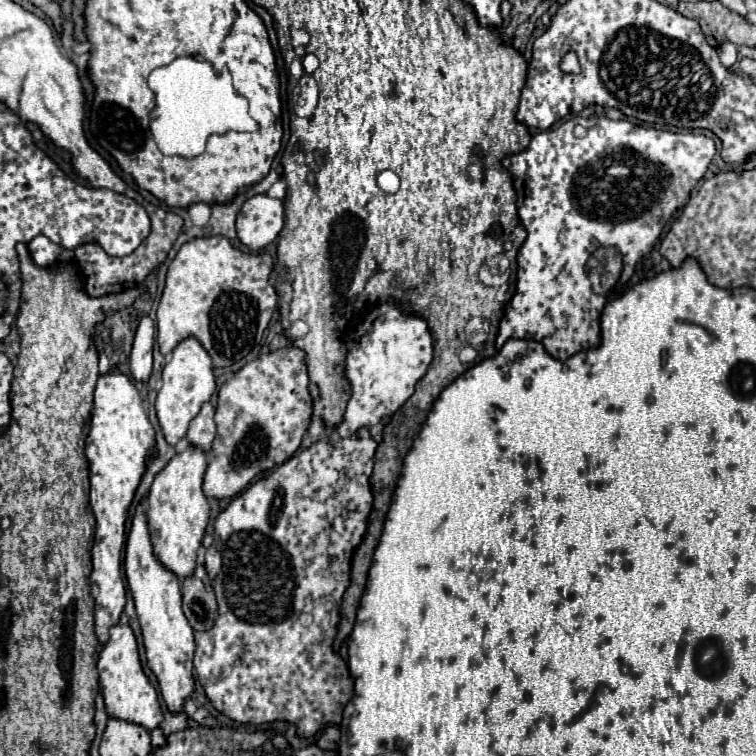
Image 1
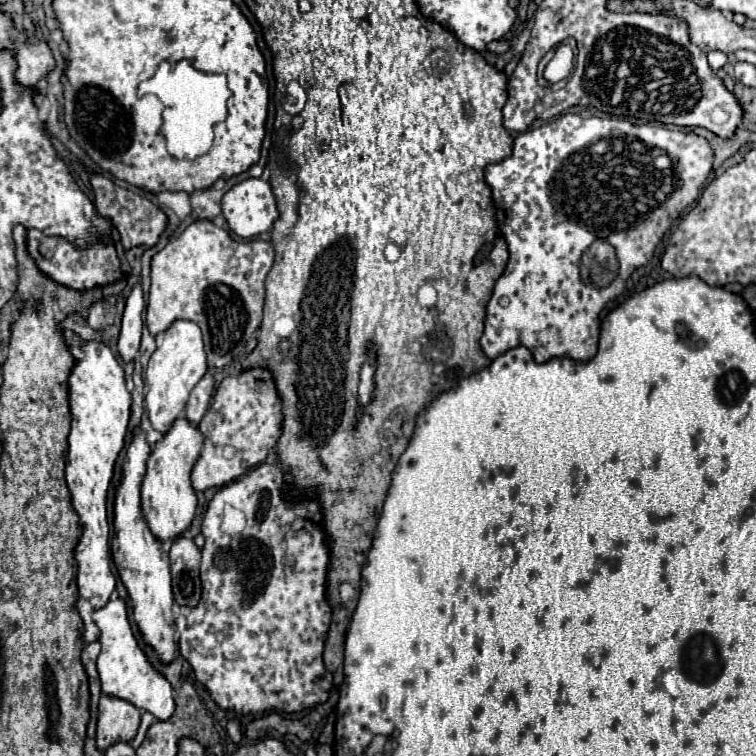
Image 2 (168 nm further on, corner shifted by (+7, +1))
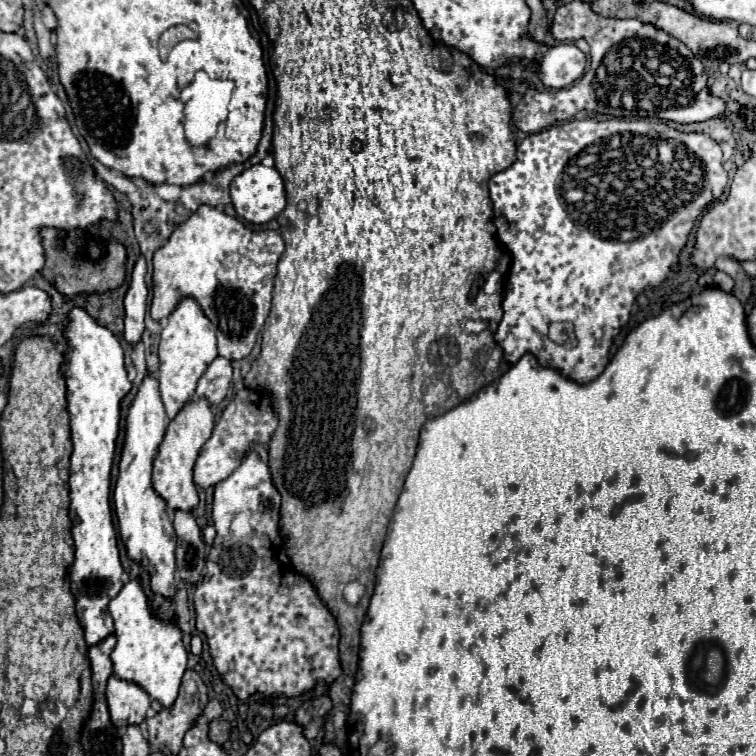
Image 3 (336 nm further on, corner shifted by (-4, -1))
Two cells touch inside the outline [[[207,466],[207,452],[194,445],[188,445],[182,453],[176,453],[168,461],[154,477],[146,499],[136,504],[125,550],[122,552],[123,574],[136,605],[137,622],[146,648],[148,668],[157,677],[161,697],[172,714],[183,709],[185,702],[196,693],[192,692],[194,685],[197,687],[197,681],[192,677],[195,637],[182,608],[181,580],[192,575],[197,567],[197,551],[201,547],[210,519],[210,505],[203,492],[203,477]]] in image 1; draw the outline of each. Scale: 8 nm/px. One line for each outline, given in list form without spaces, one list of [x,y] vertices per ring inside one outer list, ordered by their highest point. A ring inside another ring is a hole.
[[[188,445],[157,473],[146,496],[145,515],[154,555],[181,579],[192,575],[197,567],[197,551],[210,519],[210,505],[203,492],[203,477],[207,466],[207,452],[200,447]]]
[[[146,499],[136,504],[132,525],[122,552],[123,574],[136,605],[137,622],[141,628],[148,668],[157,677],[161,697],[167,709],[174,714],[196,693],[197,681],[192,677],[195,637],[182,608],[181,578],[166,568],[154,555],[148,530]]]

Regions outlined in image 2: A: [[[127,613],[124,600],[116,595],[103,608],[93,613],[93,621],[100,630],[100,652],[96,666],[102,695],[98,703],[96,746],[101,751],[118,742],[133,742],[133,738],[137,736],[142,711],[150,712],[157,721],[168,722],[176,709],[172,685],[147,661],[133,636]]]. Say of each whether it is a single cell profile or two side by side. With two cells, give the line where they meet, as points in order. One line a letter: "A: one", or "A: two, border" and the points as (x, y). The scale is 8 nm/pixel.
A: two, border (102, 695), (119, 697), (122, 700), (129, 701), (141, 711)

